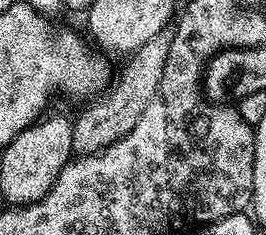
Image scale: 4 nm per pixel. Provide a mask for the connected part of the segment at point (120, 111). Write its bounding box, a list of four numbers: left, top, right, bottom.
[72,27,174,155]

